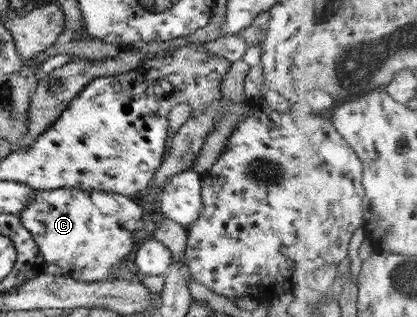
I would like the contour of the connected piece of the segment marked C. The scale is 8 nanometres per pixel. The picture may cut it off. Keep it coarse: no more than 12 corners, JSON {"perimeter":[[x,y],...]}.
{"perimeter":[[34,190],[17,213],[45,263],[81,282],[131,264],[137,198]]}

